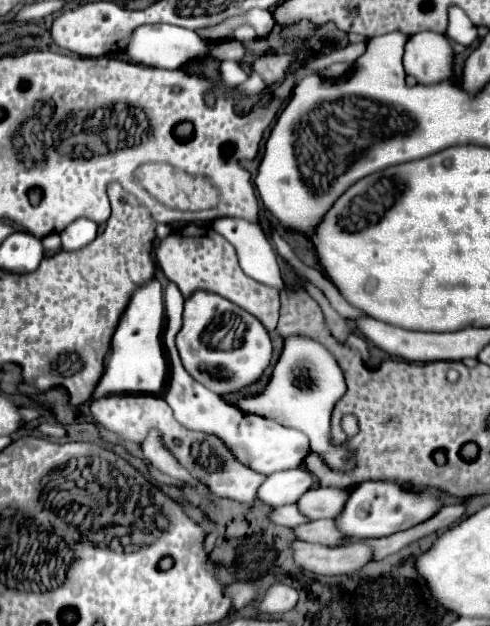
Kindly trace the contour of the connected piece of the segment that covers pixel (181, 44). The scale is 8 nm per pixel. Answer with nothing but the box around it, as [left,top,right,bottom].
[125,25,281,69]

